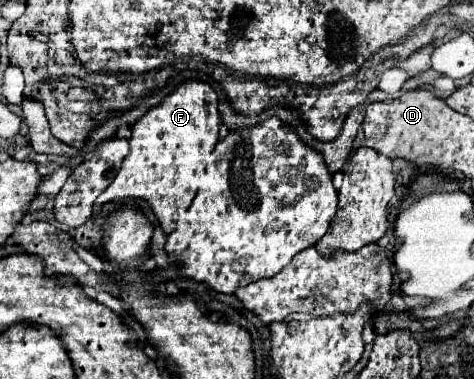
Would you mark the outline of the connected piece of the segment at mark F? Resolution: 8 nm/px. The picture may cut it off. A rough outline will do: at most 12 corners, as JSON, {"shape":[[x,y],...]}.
{"shape":[[187,79],[131,129],[97,197],[139,197],[171,233],[219,139],[217,93]]}

